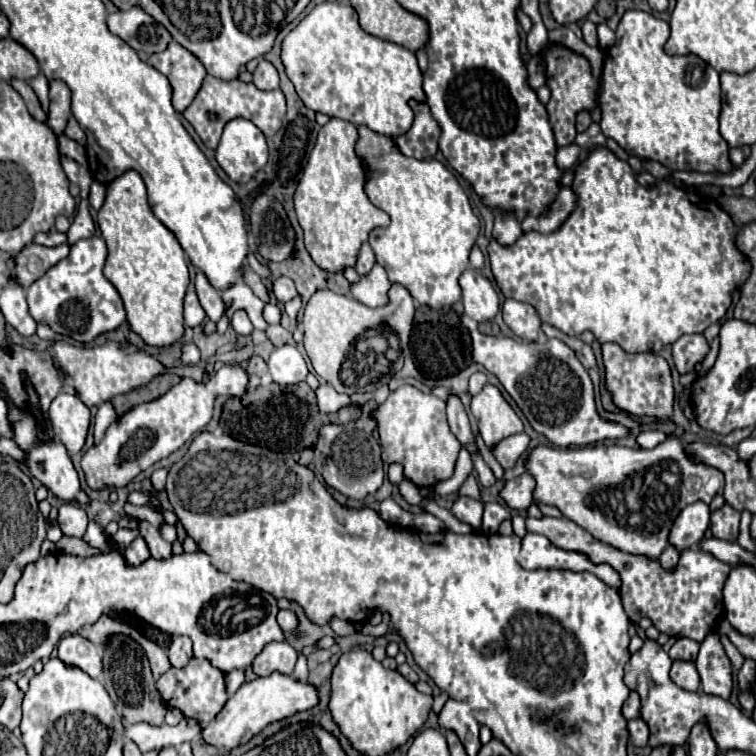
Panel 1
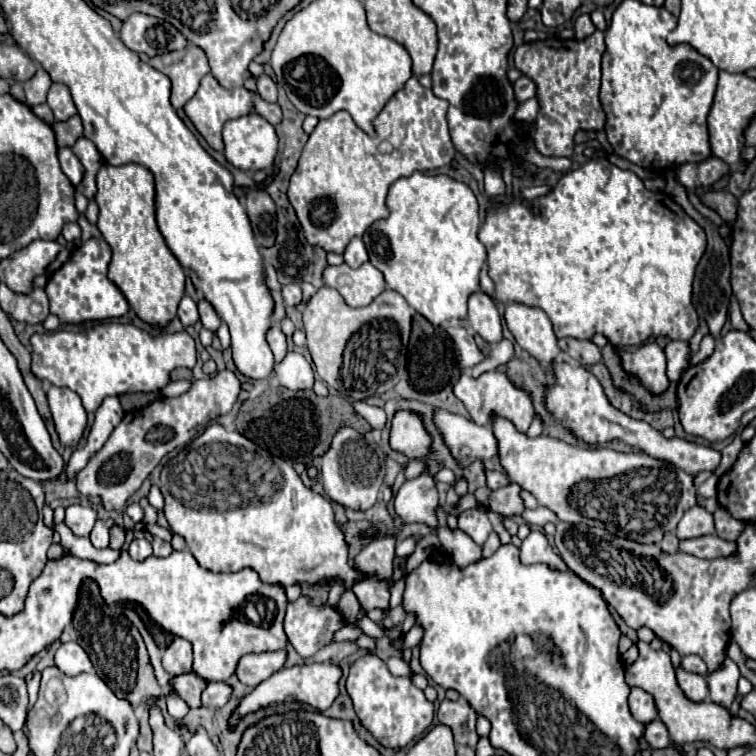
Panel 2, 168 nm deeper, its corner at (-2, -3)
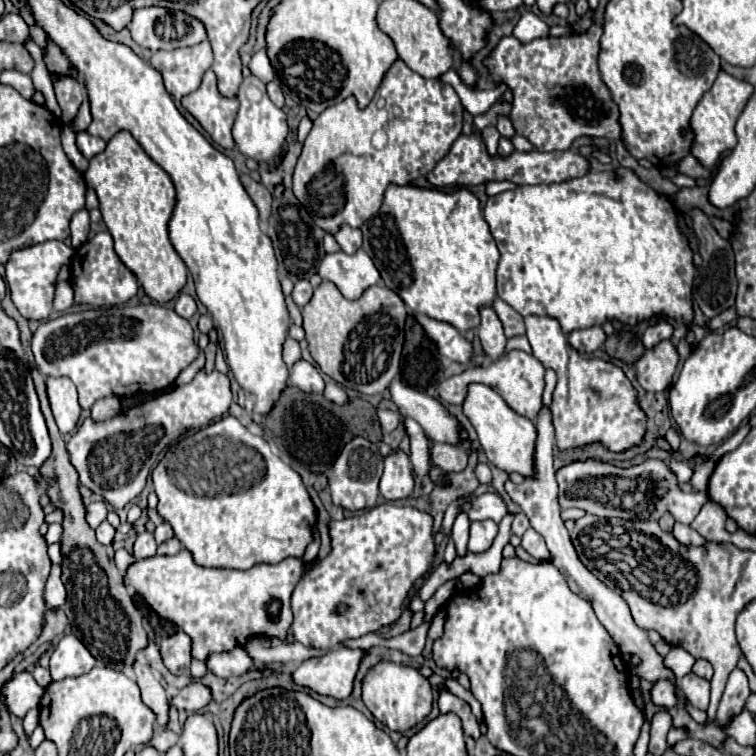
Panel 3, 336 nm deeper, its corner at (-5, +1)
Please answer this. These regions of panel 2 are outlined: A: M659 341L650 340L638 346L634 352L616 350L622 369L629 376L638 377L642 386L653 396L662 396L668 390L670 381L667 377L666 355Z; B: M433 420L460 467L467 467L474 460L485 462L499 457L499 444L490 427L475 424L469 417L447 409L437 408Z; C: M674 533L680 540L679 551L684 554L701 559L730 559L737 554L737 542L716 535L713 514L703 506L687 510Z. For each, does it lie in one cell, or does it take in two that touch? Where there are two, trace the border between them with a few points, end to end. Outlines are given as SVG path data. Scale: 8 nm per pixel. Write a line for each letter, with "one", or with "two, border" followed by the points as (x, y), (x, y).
A: one
B: one
C: two, border (715, 534), (709, 533), (680, 540)

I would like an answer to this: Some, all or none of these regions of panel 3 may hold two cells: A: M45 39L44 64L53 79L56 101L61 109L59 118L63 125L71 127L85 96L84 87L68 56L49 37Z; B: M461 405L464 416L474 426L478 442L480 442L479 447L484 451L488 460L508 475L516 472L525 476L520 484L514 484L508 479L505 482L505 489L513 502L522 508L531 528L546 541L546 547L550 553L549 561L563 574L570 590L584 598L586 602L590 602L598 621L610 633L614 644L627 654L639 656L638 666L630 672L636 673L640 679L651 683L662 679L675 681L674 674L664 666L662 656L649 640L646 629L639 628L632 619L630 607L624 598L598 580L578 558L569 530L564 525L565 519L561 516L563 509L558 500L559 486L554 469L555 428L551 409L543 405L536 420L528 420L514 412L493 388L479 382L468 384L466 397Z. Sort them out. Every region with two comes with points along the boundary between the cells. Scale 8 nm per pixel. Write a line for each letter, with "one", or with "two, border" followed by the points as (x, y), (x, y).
A: two, border (52, 78), (54, 76), (67, 75), (78, 81)
B: two, border (535, 421), (536, 439), (533, 445), (533, 474), (525, 477)

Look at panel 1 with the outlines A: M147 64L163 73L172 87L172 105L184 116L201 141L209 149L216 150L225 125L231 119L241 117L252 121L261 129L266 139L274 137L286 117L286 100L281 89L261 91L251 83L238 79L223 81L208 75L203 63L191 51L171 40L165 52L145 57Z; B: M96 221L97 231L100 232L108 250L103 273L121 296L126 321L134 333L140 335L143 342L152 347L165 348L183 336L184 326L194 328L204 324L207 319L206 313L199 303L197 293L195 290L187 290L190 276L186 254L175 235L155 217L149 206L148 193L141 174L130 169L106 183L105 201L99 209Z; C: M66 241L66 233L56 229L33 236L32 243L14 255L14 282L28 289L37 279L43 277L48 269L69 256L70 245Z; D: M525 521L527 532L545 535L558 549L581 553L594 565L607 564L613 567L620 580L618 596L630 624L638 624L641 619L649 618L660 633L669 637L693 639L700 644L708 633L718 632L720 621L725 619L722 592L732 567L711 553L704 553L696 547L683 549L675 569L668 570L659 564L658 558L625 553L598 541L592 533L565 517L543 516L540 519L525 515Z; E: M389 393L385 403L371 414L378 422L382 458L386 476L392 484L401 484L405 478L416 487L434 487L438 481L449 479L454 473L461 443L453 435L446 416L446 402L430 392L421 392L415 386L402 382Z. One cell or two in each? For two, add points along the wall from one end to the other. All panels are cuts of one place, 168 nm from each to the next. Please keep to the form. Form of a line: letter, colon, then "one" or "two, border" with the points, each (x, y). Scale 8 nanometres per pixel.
A: two, border (207, 75), (202, 79), (200, 87), (190, 103), (180, 114)
B: two, border (186, 289), (182, 298), (182, 319), (184, 325)
C: two, border (65, 242), (56, 246), (32, 243)
D: one
E: two, border (386, 465), (390, 462), (398, 462), (403, 467), (403, 474), (406, 477)

